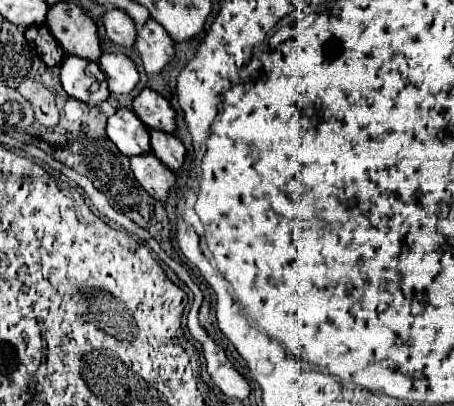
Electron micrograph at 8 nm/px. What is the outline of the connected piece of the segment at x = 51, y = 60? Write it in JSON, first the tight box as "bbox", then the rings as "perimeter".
{"bbox":[26,26,64,68],"perimeter":[[[32,26],[26,30],[28,44],[38,52],[42,62],[48,68],[60,66],[60,58],[64,58],[64,50],[60,50],[60,44],[52,38],[50,30],[46,26]]]}

